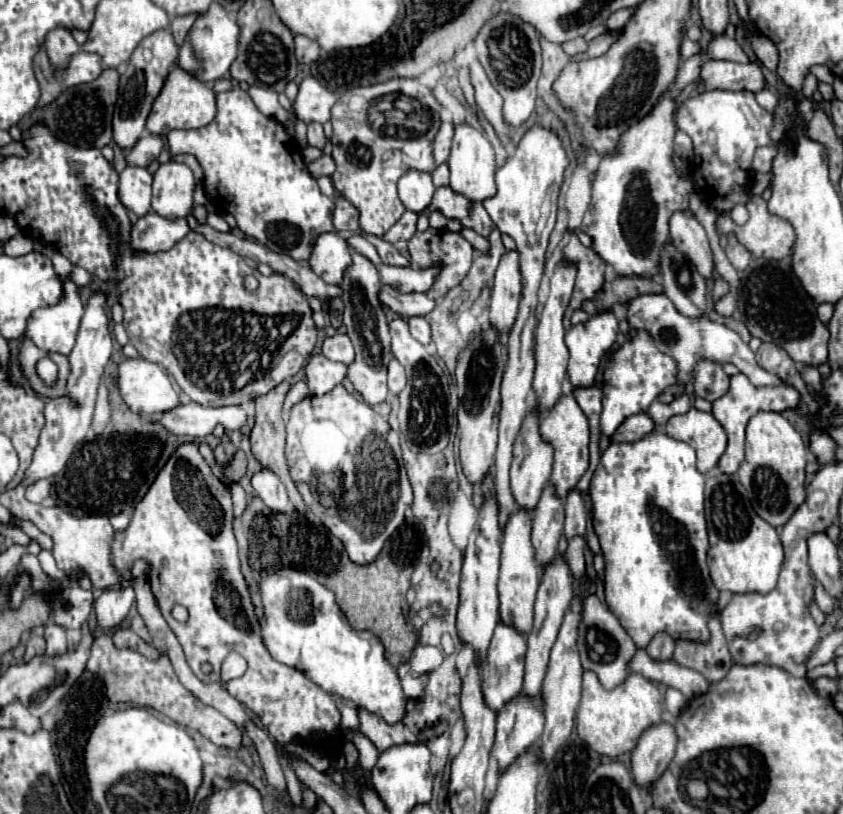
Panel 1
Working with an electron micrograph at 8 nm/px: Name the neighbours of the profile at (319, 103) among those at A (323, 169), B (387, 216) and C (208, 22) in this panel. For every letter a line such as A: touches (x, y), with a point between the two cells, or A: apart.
A: apart
B: touches (332, 107)
C: apart

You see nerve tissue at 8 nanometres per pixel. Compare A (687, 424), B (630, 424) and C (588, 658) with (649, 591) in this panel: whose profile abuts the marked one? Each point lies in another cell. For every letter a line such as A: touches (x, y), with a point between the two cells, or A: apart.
A: touches (688, 445)
B: touches (632, 441)
C: touches (622, 625)

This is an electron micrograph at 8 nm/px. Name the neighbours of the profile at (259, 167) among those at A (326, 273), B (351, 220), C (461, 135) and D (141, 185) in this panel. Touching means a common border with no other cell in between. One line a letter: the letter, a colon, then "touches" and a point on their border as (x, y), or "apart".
A: touches (315, 241)
B: touches (332, 213)
C: apart
D: apart

